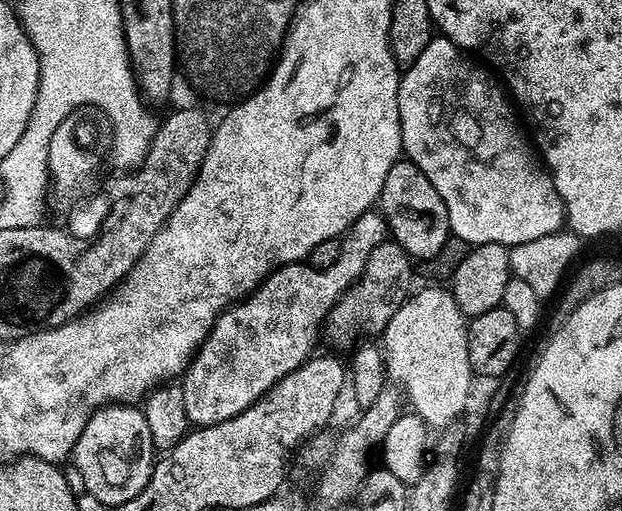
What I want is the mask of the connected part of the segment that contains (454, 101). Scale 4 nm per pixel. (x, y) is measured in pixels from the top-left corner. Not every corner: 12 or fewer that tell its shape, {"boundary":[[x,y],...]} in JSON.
{"boundary":[[438,35],[398,82],[405,156],[471,247],[564,225],[507,94]]}

